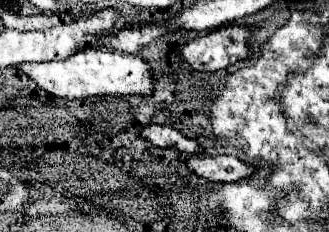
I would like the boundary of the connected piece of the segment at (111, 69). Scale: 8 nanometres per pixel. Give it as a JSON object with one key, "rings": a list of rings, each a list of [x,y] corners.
{"rings":[[[86,48],[80,50],[68,60],[56,60],[56,62],[30,62],[16,66],[20,72],[24,72],[28,78],[32,78],[38,88],[46,90],[52,96],[60,98],[90,98],[90,96],[128,96],[128,94],[150,94],[152,92],[152,74],[144,60],[132,54],[124,52],[104,52]]]}

